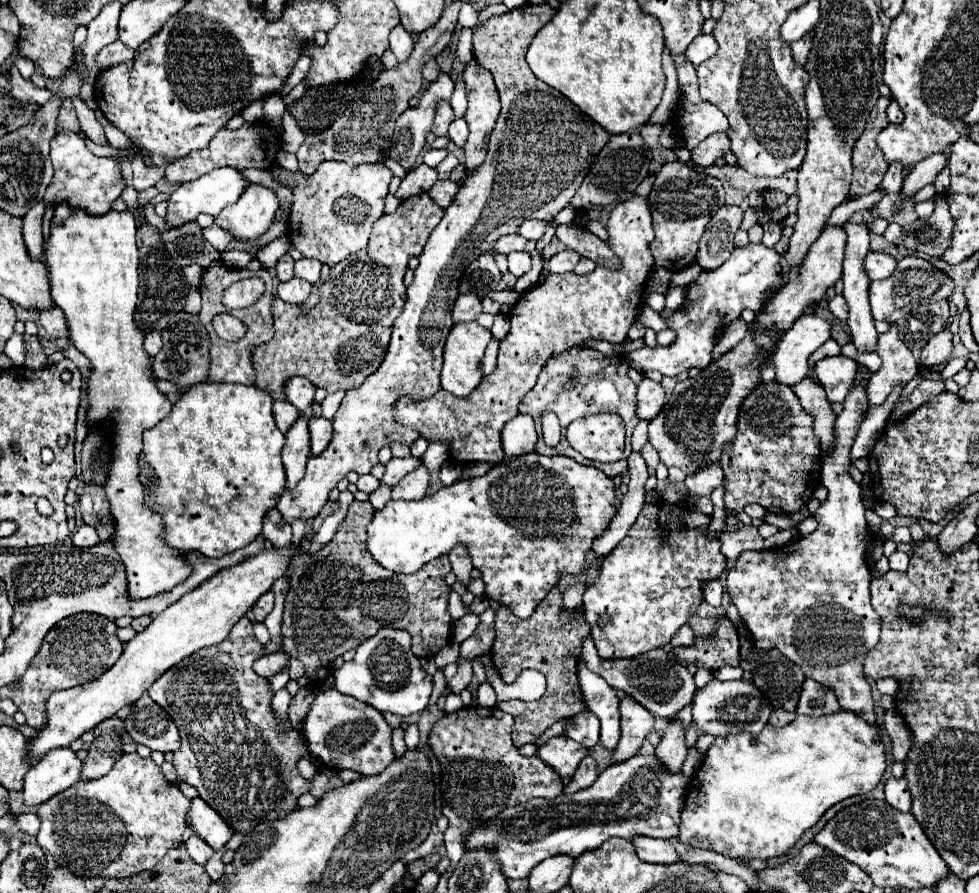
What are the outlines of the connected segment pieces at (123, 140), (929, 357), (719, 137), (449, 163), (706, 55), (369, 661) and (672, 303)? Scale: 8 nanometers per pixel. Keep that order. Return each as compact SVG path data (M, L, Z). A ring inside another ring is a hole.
M98 109L95 111L96 119L102 125L104 129L106 138L108 139L109 145L116 149L125 149L126 147L130 147L134 153L138 153L140 149L136 149L134 145L132 145L132 141L122 133L119 129L116 129L103 115L103 113Z
M944 329L940 333L936 333L928 343L926 347L922 349L922 355L920 355L920 361L922 365L928 365L928 367L940 367L948 361L948 357L952 355L952 333L950 329Z
M716 133L716 135L706 137L696 149L692 149L690 163L694 165L694 169L702 171L714 165L718 157L724 157L726 151L730 151L730 139L726 137L726 133Z
M449 153L447 157L436 167L438 171L438 179L445 180L449 178L449 172L451 172L458 165L458 159L453 154Z
M708 33L708 35L696 37L696 39L688 45L686 57L688 57L688 61L690 61L692 65L700 65L700 63L708 61L710 57L714 57L716 51L718 51L718 43L716 43L716 39L712 37L712 33Z
M380 629L376 635L358 645L352 661L344 663L334 673L336 691L356 697L378 711L390 711L396 715L422 713L432 695L432 677L422 669L420 659L412 653L412 635L398 629Z
M684 287L670 289L670 291L666 293L666 309L670 309L670 311L678 309L678 307L680 307L680 301L682 301L682 297L684 297Z

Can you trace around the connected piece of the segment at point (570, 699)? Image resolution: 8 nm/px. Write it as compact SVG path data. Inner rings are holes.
M556 589L548 593L548 597L534 609L530 619L520 619L510 613L508 607L500 605L496 613L496 641L492 645L490 657L502 677L504 683L514 683L518 675L524 669L538 669L546 681L548 689L546 693L532 703L526 701L506 701L498 703L498 707L504 713L510 713L514 717L514 731L512 731L512 741L516 747L534 743L534 739L546 731L550 725L554 725L560 719L570 717L572 713L578 713L584 707L582 693L578 687L578 677L576 677L576 665L580 659L580 645L584 633L590 633L588 623L576 625L576 623L564 623L558 619L562 609L562 595Z

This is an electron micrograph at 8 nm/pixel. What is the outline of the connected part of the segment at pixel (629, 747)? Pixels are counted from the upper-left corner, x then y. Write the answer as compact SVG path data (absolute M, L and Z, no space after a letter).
M632 697L620 699L620 719L622 719L622 737L614 749L614 761L626 761L634 757L644 743L646 735L654 729L654 715Z

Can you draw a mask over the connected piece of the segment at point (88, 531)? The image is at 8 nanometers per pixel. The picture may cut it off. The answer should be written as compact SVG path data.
M82 525L82 527L74 533L72 543L74 543L76 547L92 547L92 545L96 545L96 543L98 543L98 535L94 533L94 529L92 529L92 527Z

